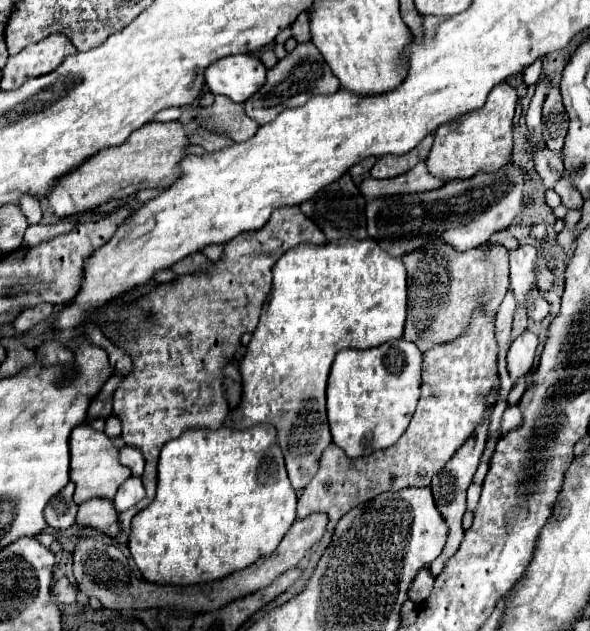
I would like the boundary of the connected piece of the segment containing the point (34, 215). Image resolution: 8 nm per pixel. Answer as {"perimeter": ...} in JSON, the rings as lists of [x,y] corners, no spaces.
{"perimeter":[[[22,193],[20,201],[22,201],[20,205],[22,205],[22,211],[26,213],[28,221],[30,221],[30,223],[38,223],[38,221],[40,221],[40,217],[42,217],[38,199],[34,199],[34,197],[32,197],[32,195],[28,195],[28,193]]]}

